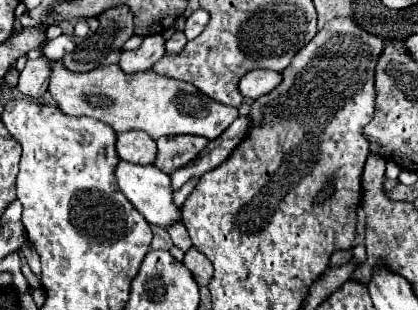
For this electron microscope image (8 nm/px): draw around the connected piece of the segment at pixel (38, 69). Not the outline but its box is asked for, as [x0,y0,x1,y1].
[19,56,53,100]

